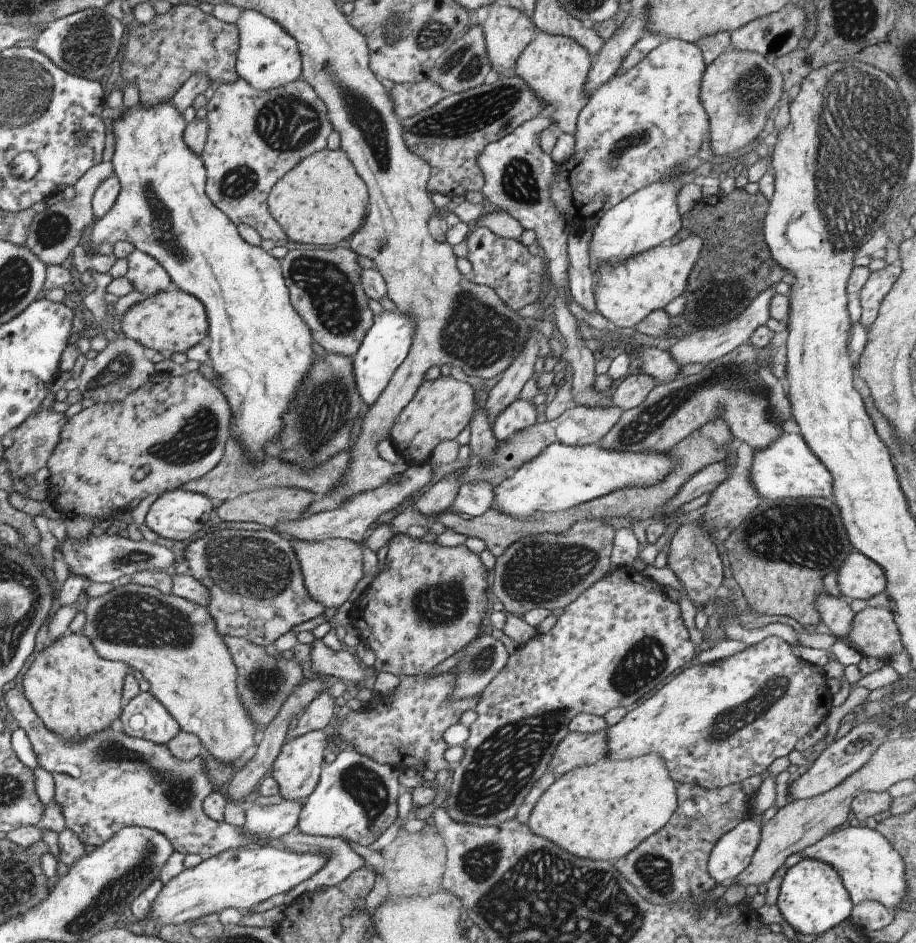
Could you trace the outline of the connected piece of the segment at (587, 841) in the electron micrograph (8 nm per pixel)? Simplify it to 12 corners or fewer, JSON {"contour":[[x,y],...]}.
{"contour":[[658,754],[558,777],[527,826],[614,865],[670,822]]}

